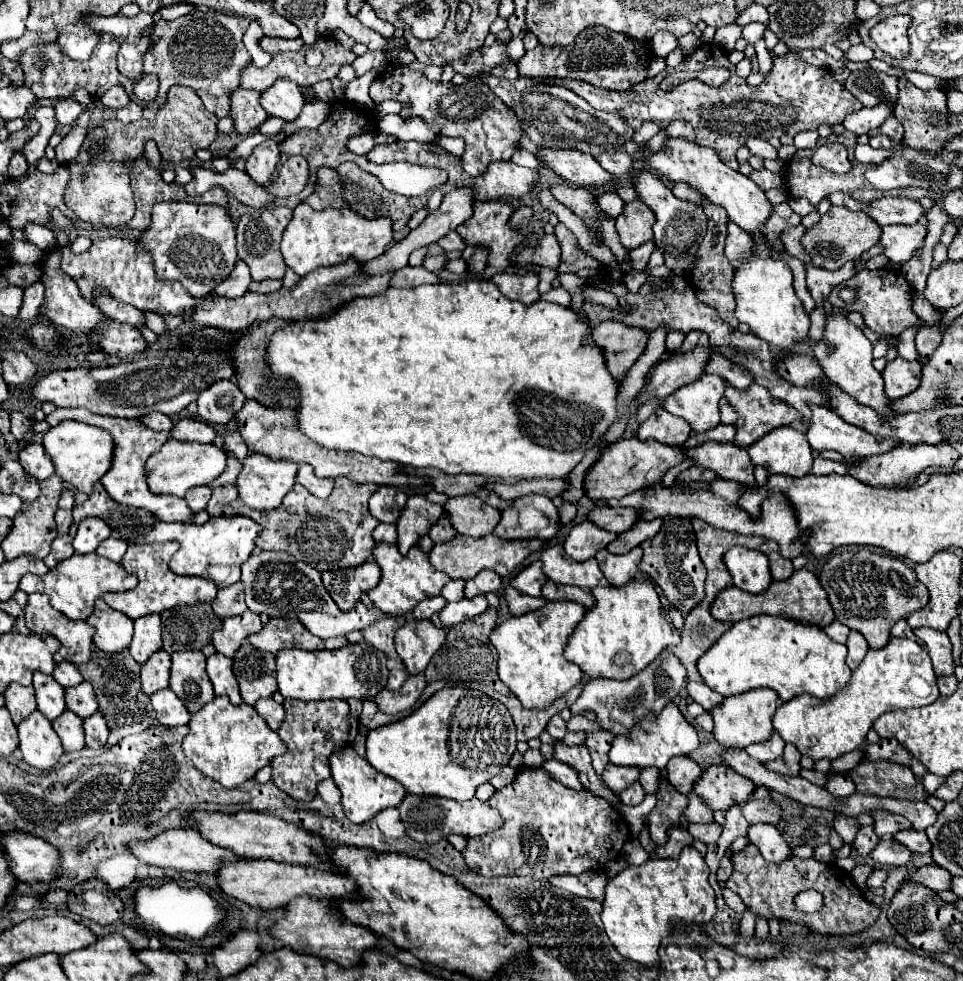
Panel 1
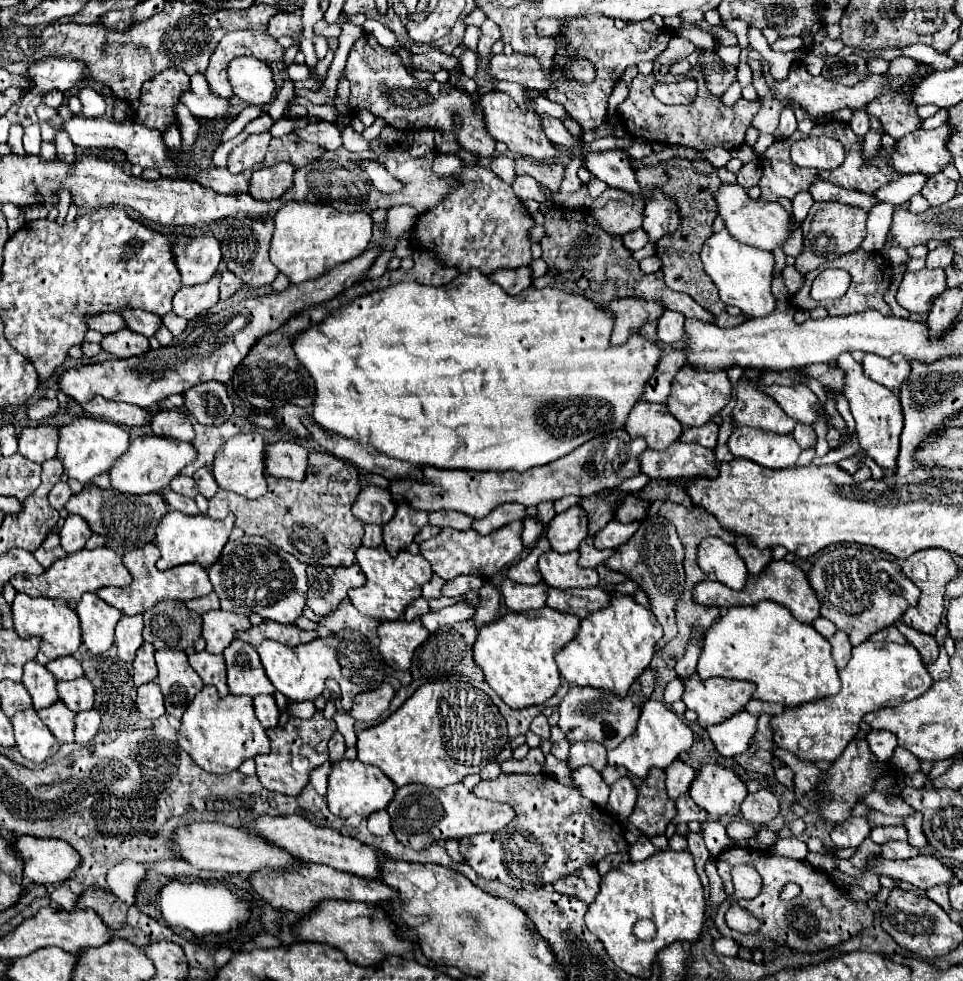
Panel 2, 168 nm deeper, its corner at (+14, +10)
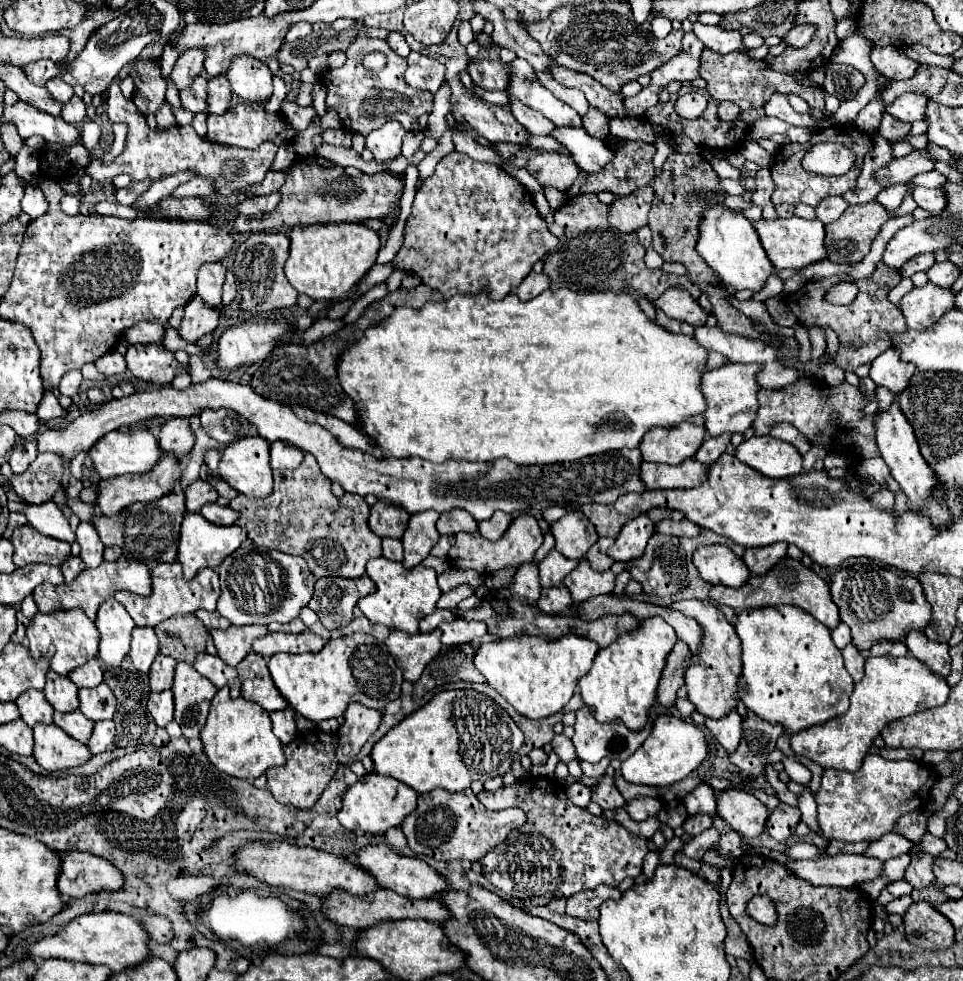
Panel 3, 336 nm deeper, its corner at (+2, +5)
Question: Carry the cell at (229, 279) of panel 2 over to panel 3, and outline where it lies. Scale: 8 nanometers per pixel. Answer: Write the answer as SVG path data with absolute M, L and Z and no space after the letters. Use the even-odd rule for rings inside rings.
M228 271L226 279L224 279L224 285L222 285L222 303L230 305L234 295L236 295L236 291L238 291L238 287L236 287L236 281L234 281L234 273Z

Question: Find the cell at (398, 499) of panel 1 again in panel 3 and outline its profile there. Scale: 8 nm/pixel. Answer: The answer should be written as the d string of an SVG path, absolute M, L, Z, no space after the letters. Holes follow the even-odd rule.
M378 499L372 505L370 511L370 529L378 535L378 537L392 537L392 539L402 539L406 527L408 527L408 519L410 515L394 503L388 503L386 499Z

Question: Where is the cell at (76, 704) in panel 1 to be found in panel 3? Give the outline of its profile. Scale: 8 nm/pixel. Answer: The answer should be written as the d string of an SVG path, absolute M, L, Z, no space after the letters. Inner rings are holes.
M100 683L92 689L80 689L80 711L92 721L112 719L116 711L116 697L106 683Z

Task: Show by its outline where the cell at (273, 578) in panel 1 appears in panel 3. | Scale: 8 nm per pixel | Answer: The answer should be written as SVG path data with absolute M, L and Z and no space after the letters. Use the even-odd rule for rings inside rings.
M256 545L238 547L238 551L222 561L218 573L222 595L218 599L216 611L232 625L268 625L272 621L288 623L296 619L300 609L312 599L316 581L314 575L310 575L304 559Z

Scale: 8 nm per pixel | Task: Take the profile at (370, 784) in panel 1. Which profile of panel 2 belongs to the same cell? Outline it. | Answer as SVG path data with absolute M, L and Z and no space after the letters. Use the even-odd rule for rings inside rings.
M348 758L332 762L332 768L328 774L326 800L328 800L330 812L340 818L348 818L350 814L368 816L376 810L382 810L388 806L390 798L394 798L394 792L396 792L396 786L376 766L364 764L360 760L348 760Z

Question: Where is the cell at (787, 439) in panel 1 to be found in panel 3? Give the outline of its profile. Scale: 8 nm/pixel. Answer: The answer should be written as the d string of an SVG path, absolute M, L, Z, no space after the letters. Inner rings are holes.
M770 435L746 439L736 447L736 457L770 479L784 479L802 471L802 455L798 449Z

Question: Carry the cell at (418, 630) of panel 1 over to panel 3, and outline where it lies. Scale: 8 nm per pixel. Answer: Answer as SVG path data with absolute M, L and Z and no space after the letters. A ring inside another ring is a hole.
M440 629L432 633L406 635L400 631L390 631L386 639L386 647L394 657L396 665L402 669L404 679L416 683L424 671L424 667L438 655L440 651Z

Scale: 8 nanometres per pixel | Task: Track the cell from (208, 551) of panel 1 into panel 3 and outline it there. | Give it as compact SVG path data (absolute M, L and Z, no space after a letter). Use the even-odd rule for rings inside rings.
M186 513L180 533L180 545L178 545L178 563L182 563L184 577L194 579L196 573L204 567L218 567L224 557L234 553L246 539L246 529L240 525L234 527L220 527L210 521L206 521L200 513Z

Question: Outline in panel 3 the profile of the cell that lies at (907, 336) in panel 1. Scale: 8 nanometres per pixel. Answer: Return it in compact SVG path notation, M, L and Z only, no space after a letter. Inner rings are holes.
M902 279L902 281L900 281L900 283L890 291L888 299L890 299L894 305L898 305L898 303L900 303L900 299L902 299L902 297L912 289L912 287L914 287L914 285L912 285L912 281L910 281L910 279Z

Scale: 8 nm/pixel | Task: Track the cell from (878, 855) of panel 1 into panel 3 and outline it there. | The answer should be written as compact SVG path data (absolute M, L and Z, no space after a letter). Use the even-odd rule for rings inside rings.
M926 853L926 859L912 859L910 867L906 869L906 881L914 889L926 889L934 881L934 873L930 871L930 855Z

